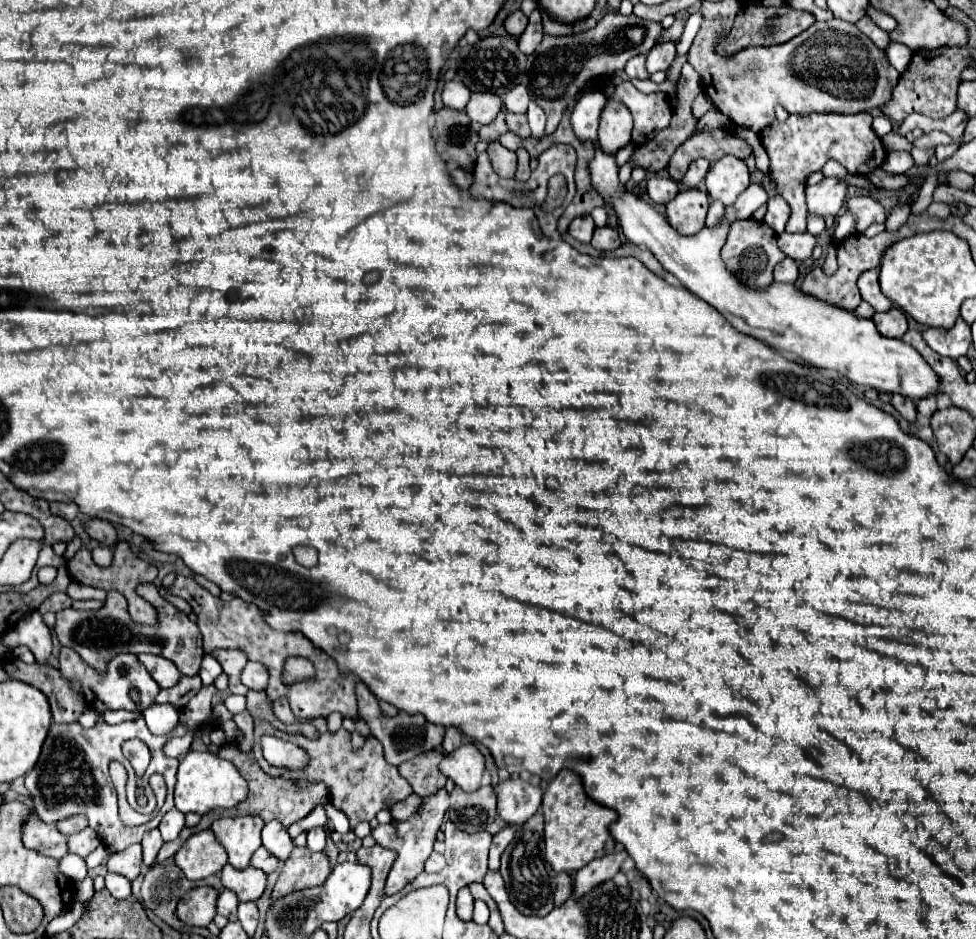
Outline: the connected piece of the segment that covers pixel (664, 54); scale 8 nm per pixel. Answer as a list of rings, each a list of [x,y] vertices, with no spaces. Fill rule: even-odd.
[[[660,43],[656,45],[646,59],[646,69],[648,73],[656,73],[656,71],[668,71],[668,67],[672,65],[676,57],[676,47],[674,43]]]

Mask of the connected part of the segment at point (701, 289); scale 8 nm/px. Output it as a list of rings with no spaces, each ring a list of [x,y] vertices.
[[[586,91],[572,107],[570,125],[578,141],[590,141],[594,145],[594,157],[588,163],[590,185],[606,203],[610,203],[612,211],[618,217],[622,233],[630,243],[646,247],[668,273],[672,273],[696,297],[718,309],[734,329],[766,341],[770,347],[792,355],[792,359],[804,361],[818,369],[834,369],[840,375],[848,377],[852,383],[868,385],[876,391],[900,393],[914,401],[936,393],[938,375],[934,375],[934,371],[918,355],[918,351],[914,351],[914,347],[910,347],[902,339],[880,337],[872,319],[856,317],[854,311],[806,295],[792,283],[772,283],[764,289],[752,289],[740,283],[732,271],[728,271],[726,263],[720,257],[720,249],[726,241],[730,225],[736,219],[750,219],[750,215],[768,201],[766,189],[762,185],[750,183],[750,187],[738,195],[736,203],[726,207],[722,223],[714,227],[704,227],[692,237],[678,235],[678,231],[670,227],[664,215],[660,215],[656,209],[652,209],[650,203],[646,203],[644,199],[634,195],[624,183],[620,183],[616,157],[600,149],[598,119],[604,103],[604,93]]]

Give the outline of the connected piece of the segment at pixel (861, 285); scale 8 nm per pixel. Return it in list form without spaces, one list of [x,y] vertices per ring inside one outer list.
[[[870,269],[864,271],[858,279],[858,289],[864,301],[868,301],[876,311],[890,311],[894,307],[894,303],[890,299],[886,299],[886,295],[880,289],[878,283],[878,269]]]

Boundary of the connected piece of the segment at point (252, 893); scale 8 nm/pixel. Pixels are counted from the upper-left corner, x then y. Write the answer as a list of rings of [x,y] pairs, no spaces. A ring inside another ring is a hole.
[[[226,865],[220,871],[222,885],[236,893],[238,901],[256,901],[266,887],[266,873],[258,871],[254,867],[248,869],[234,869],[232,865]]]

